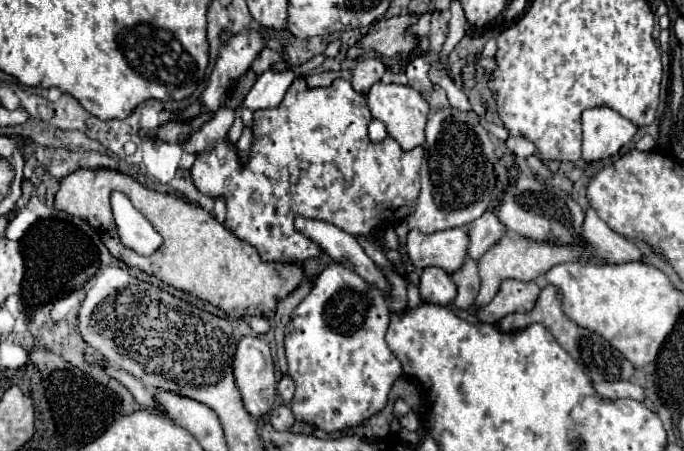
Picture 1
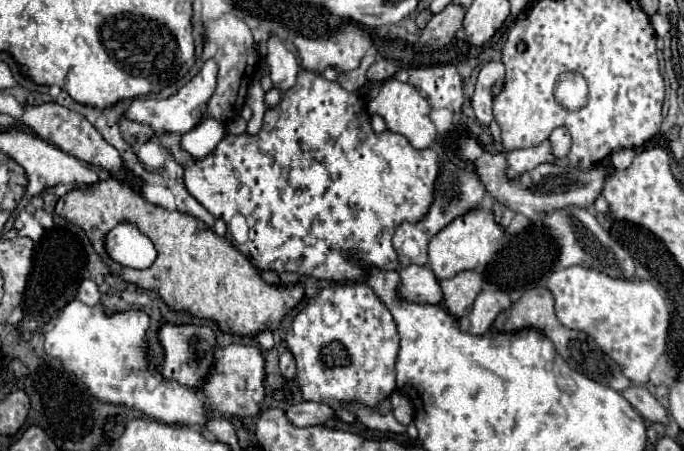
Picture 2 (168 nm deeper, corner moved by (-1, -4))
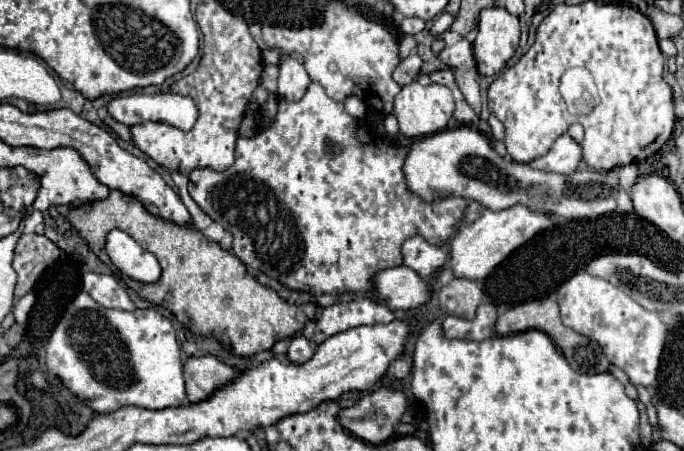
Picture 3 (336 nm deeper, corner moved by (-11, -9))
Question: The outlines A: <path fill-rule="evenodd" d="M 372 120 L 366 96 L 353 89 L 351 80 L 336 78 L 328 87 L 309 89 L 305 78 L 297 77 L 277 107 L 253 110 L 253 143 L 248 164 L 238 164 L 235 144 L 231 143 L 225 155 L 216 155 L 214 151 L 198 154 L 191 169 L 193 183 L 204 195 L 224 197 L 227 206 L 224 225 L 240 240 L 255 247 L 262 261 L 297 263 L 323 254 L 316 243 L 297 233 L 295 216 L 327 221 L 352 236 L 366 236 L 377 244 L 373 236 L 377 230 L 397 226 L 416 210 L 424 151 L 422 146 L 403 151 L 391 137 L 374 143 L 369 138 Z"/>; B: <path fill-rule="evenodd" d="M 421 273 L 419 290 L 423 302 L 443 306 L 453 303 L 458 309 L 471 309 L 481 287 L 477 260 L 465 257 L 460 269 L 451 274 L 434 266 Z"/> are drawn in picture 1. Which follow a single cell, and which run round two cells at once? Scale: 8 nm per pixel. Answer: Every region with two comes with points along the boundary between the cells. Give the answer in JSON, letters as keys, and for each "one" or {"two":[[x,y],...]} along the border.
{"A":"one","B":{"two":[[451,274],[451,280],[457,288],[453,302]]}}

